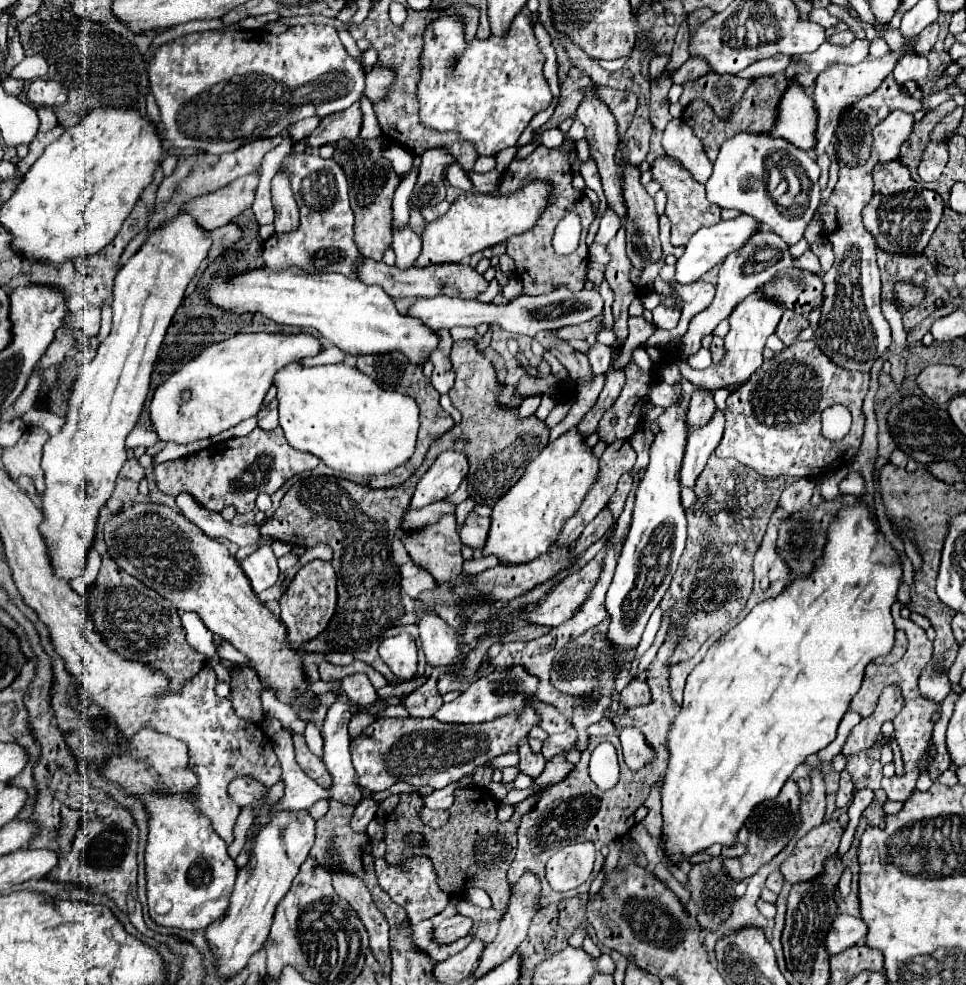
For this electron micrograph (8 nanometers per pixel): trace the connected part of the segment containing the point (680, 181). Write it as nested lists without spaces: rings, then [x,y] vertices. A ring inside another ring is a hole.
[[[662,157],[656,159],[652,165],[652,173],[654,179],[658,183],[662,183],[662,191],[668,195],[668,203],[666,203],[666,215],[671,223],[671,243],[672,245],[686,245],[688,239],[700,229],[700,227],[708,227],[708,225],[716,225],[720,221],[720,207],[712,205],[706,199],[704,193],[704,185],[694,181],[694,177],[684,169],[678,167],[676,159],[670,157]]]

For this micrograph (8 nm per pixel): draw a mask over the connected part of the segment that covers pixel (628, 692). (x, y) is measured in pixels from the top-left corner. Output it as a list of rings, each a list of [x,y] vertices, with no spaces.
[[[638,679],[630,681],[630,683],[622,689],[618,703],[620,703],[620,705],[626,705],[626,709],[650,703],[650,689],[648,689],[648,685],[646,685],[644,681],[638,681]]]

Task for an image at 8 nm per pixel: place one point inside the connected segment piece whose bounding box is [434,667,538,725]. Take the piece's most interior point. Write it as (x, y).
(501, 692)

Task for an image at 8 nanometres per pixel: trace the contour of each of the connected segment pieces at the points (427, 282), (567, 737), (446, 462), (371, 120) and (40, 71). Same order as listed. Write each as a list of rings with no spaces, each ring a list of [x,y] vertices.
[[[362,259],[358,263],[358,281],[366,283],[366,285],[374,285],[378,283],[380,287],[384,287],[384,291],[392,297],[392,299],[400,299],[400,297],[438,297],[438,295],[446,295],[446,297],[458,297],[458,299],[474,299],[478,293],[482,293],[488,283],[486,279],[476,273],[476,269],[462,265],[462,263],[448,263],[448,265],[432,265],[432,267],[410,267],[410,269],[398,269],[398,267],[388,267],[382,261],[374,261],[374,259]]]
[[[568,729],[564,733],[556,733],[556,735],[548,735],[546,741],[542,743],[542,755],[546,759],[554,757],[556,753],[562,753],[562,751],[568,751],[566,755],[576,763],[580,759],[580,753],[576,751],[574,753],[574,741],[576,741],[576,733],[574,729]]]
[[[445,451],[434,465],[420,477],[410,507],[422,509],[434,501],[450,497],[468,473],[468,459],[461,452]]]
[[[364,94],[362,96],[362,101],[360,101],[360,109],[362,109],[362,113],[364,113],[360,137],[362,137],[362,139],[376,139],[376,137],[380,137],[382,131],[380,131],[380,127],[378,127],[376,113],[374,113],[372,105],[368,103],[368,98]]]
[[[32,55],[32,57],[24,57],[22,63],[18,63],[14,67],[10,77],[24,79],[24,81],[34,81],[34,79],[44,77],[46,71],[48,71],[48,63],[40,55]]]

